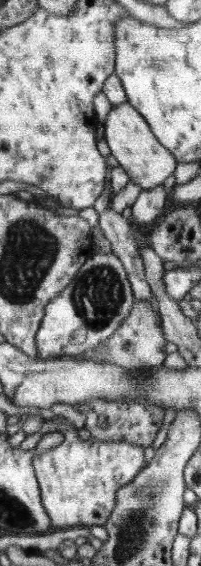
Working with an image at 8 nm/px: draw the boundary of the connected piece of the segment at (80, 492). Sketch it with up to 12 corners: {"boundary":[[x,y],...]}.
{"boundary":[[66,417],[44,420],[56,448],[33,465],[54,529],[104,526],[145,447],[84,441]]}

